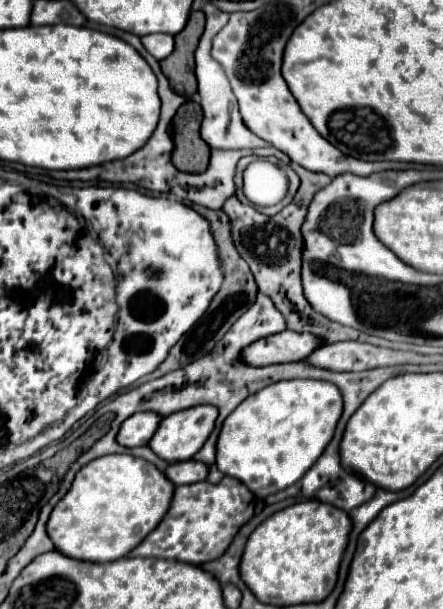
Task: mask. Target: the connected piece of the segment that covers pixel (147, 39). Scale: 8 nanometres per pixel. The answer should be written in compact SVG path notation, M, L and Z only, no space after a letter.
M153 33L153 35L145 35L141 37L143 47L155 57L155 59L165 59L171 55L173 51L173 35L165 35L165 33Z

